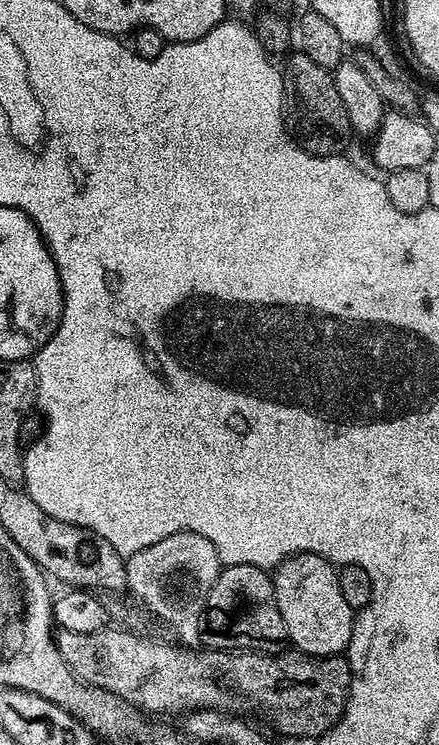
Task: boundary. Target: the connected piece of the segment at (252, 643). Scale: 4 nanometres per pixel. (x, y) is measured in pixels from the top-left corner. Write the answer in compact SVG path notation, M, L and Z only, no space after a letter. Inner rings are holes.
M229 564L221 567L214 586L210 586L210 594L204 603L202 621L208 633L204 640L212 650L264 650L267 644L276 644L285 639L282 614L276 605L274 588L271 575L265 569L258 566L246 566L245 564Z

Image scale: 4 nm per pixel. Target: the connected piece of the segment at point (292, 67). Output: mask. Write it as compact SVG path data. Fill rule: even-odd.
M293 52L288 60L288 69L285 67L282 75L286 104L290 109L290 120L299 143L315 156L338 156L347 153L354 133L350 114L346 114L346 106L338 95L335 75L329 69L318 66L318 62L314 62L314 58L304 52Z

